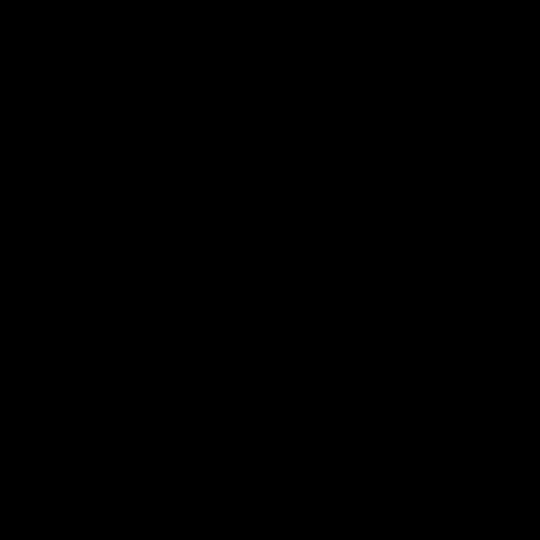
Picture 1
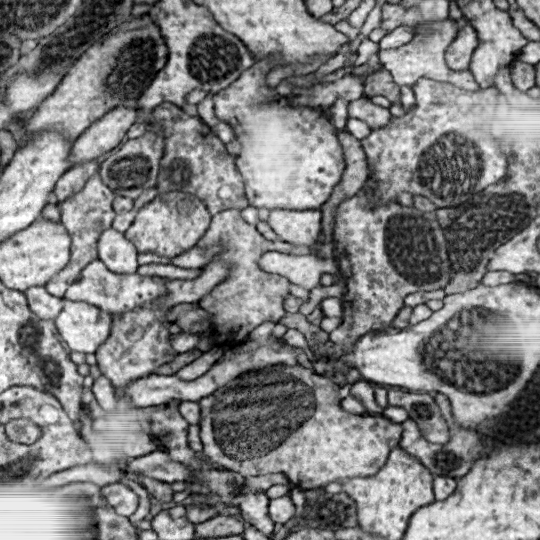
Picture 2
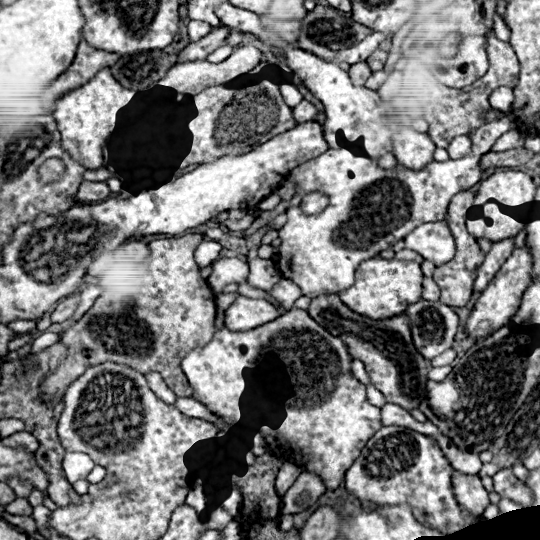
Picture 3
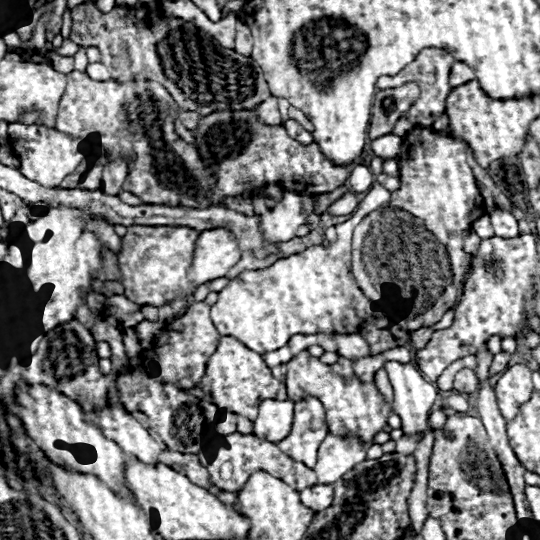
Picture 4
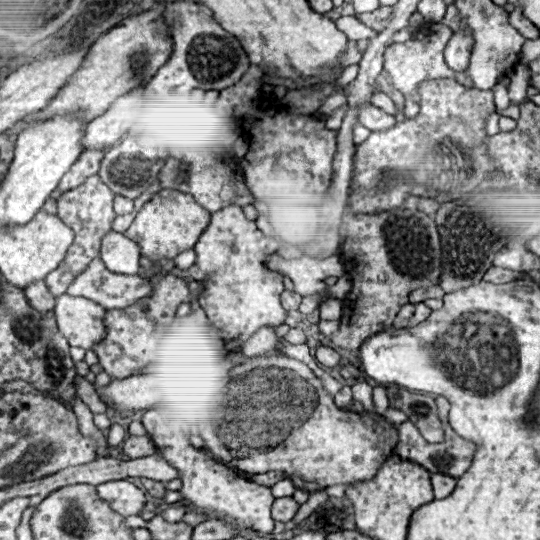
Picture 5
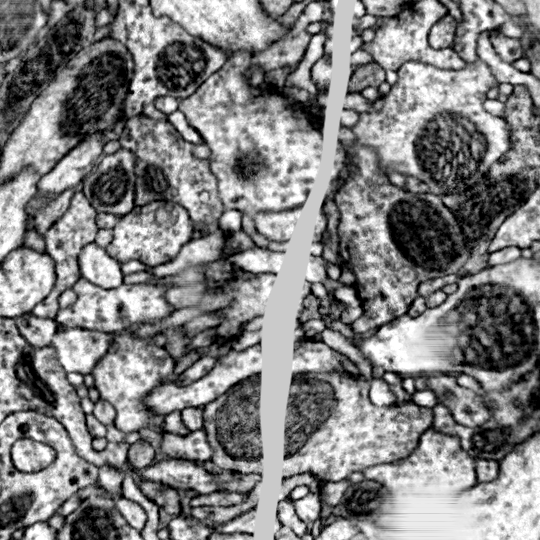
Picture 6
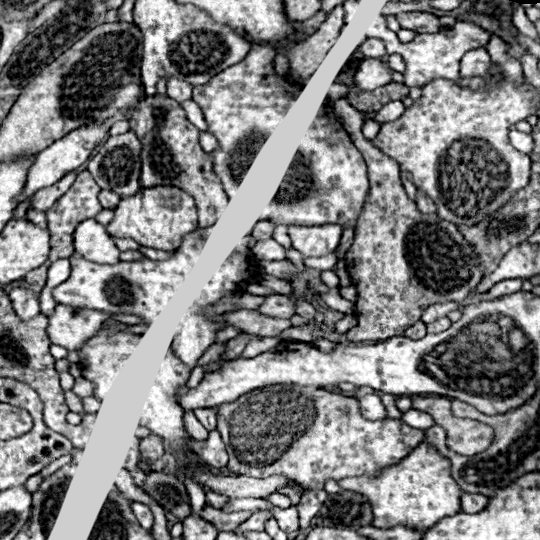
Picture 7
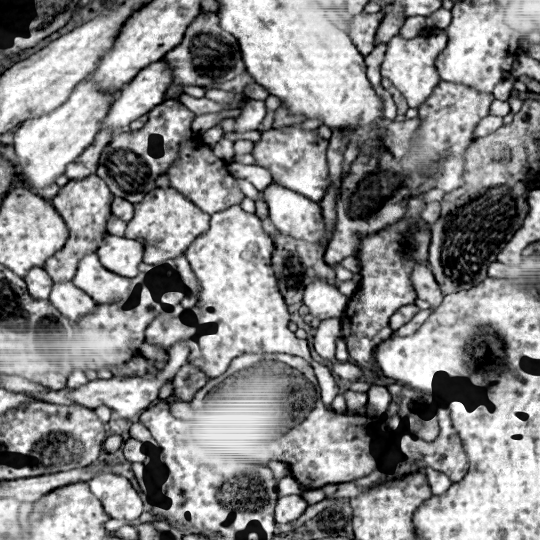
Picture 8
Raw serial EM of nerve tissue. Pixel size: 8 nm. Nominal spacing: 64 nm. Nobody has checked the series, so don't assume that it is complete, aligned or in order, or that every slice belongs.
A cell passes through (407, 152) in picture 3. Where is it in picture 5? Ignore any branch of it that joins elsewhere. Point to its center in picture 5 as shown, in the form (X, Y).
(82, 324)

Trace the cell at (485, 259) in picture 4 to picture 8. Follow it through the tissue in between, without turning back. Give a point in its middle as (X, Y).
(199, 473)

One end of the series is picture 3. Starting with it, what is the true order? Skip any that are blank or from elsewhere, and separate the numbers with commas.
3, 7, 6, 2, 5, 4, 8

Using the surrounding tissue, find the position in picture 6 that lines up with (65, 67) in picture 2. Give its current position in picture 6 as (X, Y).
(40, 91)

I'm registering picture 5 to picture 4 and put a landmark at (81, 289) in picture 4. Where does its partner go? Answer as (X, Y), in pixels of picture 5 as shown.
(275, 80)

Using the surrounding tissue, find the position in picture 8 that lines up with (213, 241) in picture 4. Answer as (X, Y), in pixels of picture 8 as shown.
(306, 217)

